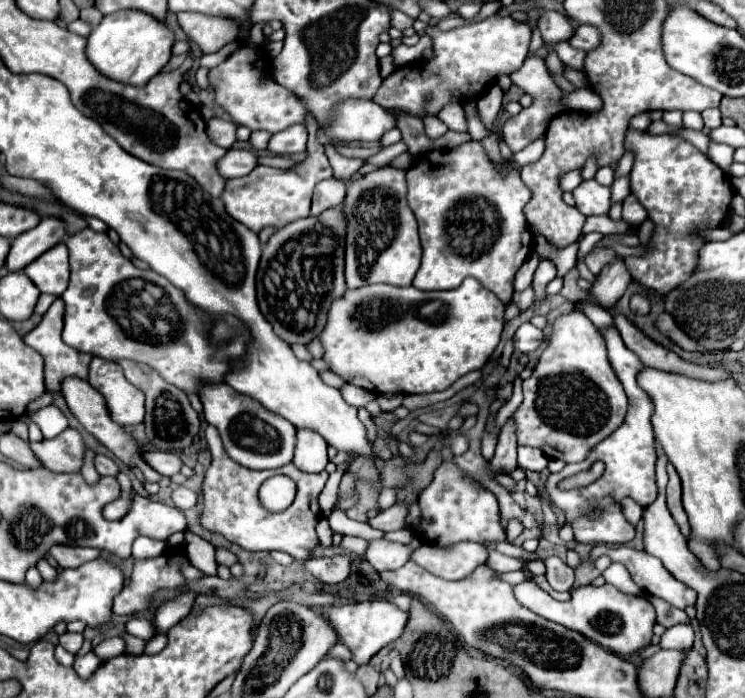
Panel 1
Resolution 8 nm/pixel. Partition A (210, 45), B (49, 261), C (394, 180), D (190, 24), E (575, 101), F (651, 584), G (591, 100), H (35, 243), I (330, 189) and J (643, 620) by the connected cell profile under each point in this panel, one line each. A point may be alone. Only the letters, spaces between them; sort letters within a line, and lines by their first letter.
A D
B
C
E G
F
H
I
J

